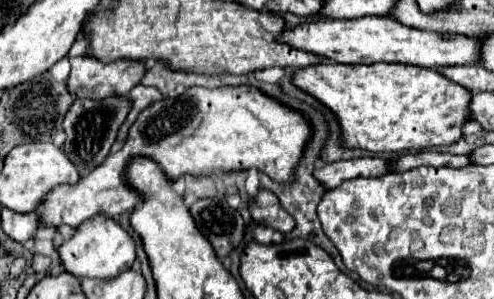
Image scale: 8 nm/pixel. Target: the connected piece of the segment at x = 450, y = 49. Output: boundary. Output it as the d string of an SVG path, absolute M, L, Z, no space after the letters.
M362 16L360 20L316 20L302 22L284 30L278 42L296 50L304 50L340 64L374 64L374 62L404 62L424 68L442 70L456 64L478 62L478 40L468 36L452 36L408 28L390 16Z

